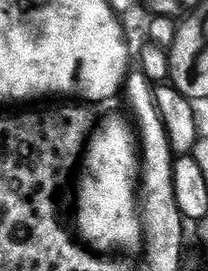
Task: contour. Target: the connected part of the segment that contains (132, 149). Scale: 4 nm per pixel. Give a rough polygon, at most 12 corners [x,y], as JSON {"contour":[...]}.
{"contour":[[108,116],[87,137],[76,228],[96,254],[144,238],[133,125]]}

